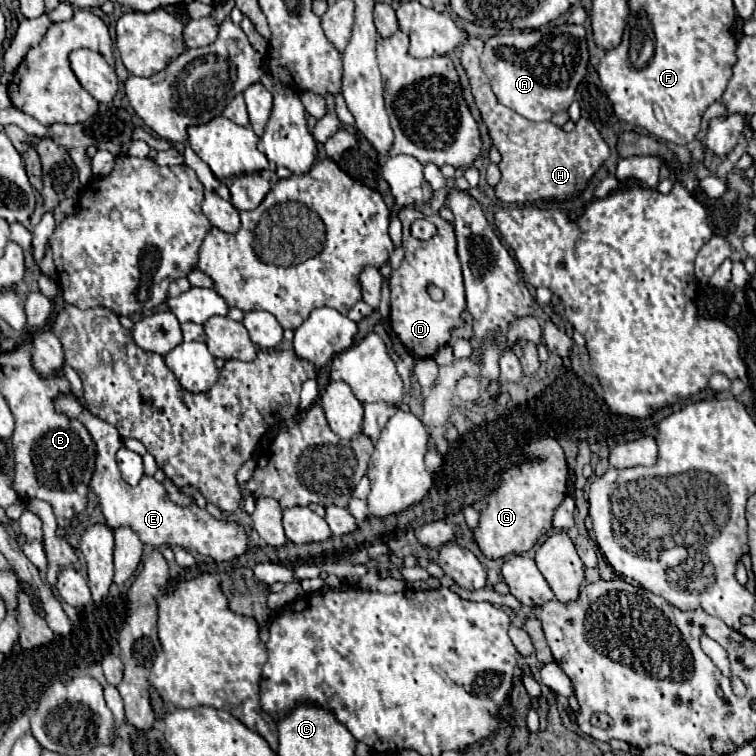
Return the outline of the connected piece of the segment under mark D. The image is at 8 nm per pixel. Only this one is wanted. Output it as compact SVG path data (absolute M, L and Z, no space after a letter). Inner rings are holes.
M410 206L402 208L398 216L404 230L402 238L404 260L390 276L390 326L410 356L432 358L442 346L448 344L452 330L464 326L462 312L466 308L466 298L464 298L460 260L456 256L454 226L442 220L438 214L432 214L430 220L436 220L438 232L434 238L424 242L410 236L410 224L416 218L426 218L426 216ZM428 286L442 288L444 300L434 302L428 294Z

